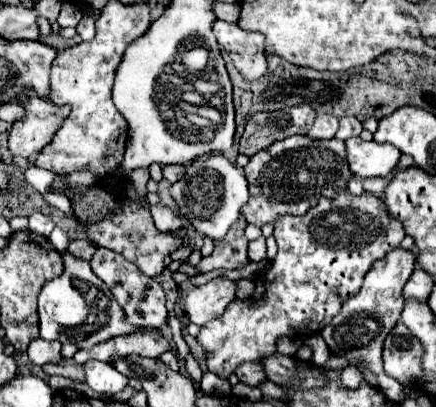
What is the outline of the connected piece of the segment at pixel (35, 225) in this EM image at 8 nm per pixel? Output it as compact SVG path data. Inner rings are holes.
M35 211L29 215L29 231L33 233L39 233L43 237L49 237L49 233L53 231L55 227L55 221L49 213L43 213L43 211Z

